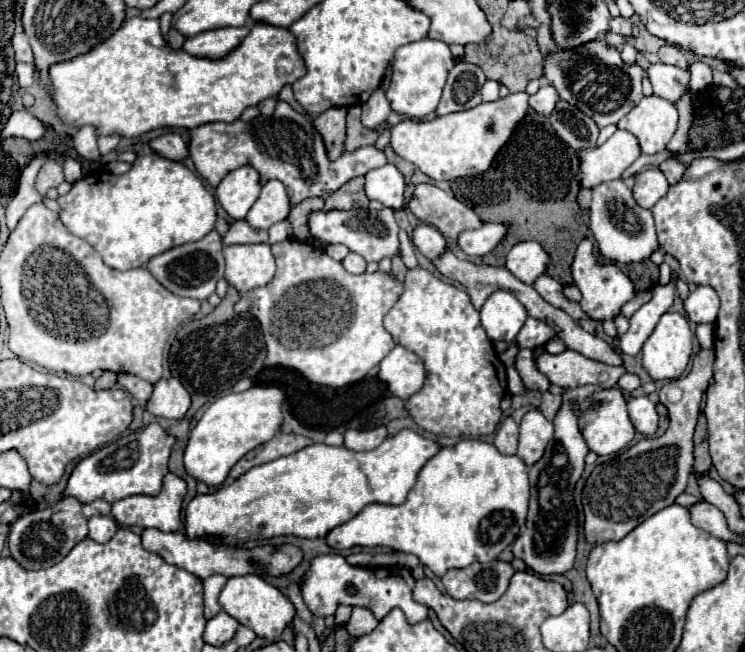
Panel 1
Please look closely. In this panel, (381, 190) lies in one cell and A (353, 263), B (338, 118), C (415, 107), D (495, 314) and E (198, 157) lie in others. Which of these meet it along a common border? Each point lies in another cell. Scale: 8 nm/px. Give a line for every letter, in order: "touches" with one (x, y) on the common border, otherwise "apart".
A: apart
B: apart
C: apart
D: apart
E: touches (374, 167)

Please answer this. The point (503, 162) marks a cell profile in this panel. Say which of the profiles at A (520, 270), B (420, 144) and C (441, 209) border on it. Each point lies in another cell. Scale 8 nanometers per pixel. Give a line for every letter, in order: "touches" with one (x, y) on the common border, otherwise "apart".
A: touches (534, 241)
B: touches (502, 146)
C: touches (466, 205)

